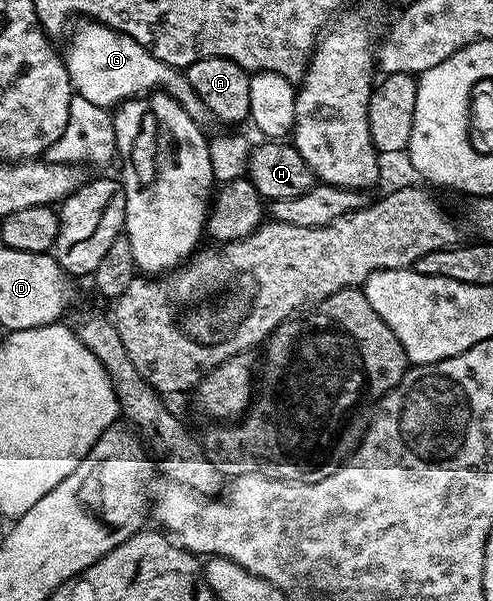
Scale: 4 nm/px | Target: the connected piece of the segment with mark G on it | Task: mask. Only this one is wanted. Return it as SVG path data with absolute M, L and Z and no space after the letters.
M93 21L79 23L82 24L75 29L70 44L66 51L64 50L64 58L70 83L80 97L92 101L93 105L114 109L125 99L164 91L193 119L202 121L205 120L204 117L207 118L205 105L200 101L200 97L196 97L192 85L179 68L152 57L152 53L148 53L144 45L140 45L132 37L113 31L111 27Z

